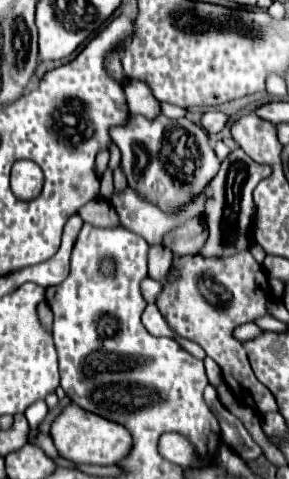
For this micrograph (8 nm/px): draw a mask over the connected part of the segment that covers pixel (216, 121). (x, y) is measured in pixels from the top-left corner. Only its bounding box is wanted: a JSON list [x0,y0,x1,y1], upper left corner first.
[199,112,227,134]

